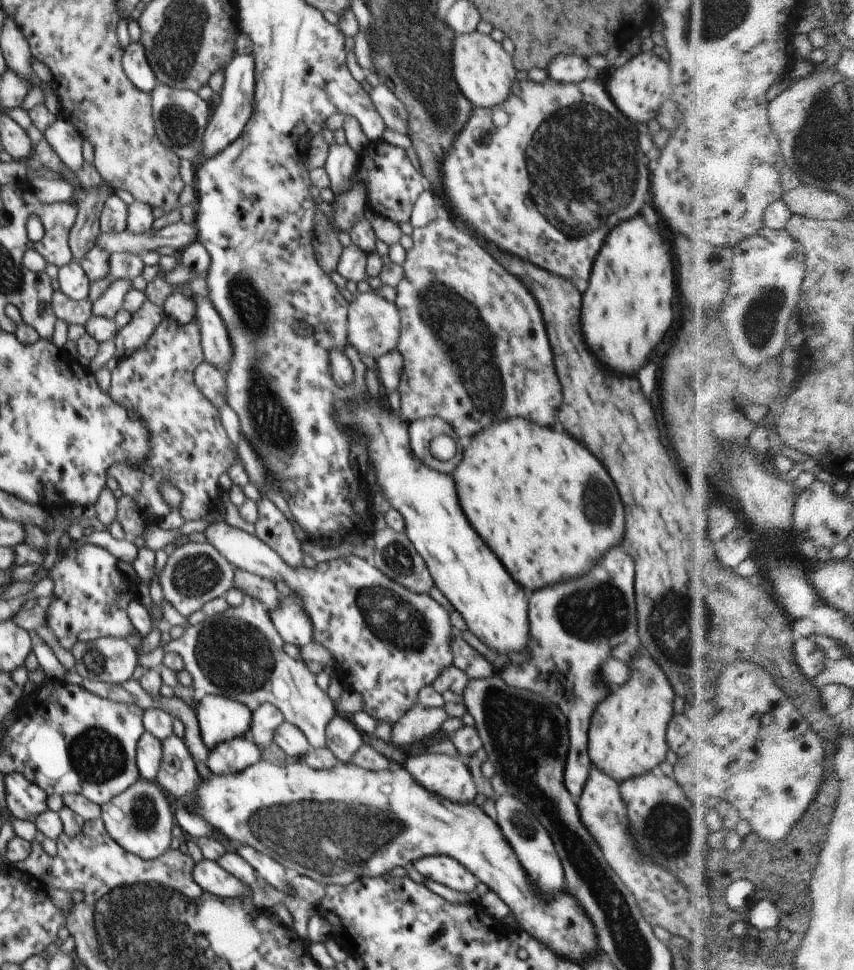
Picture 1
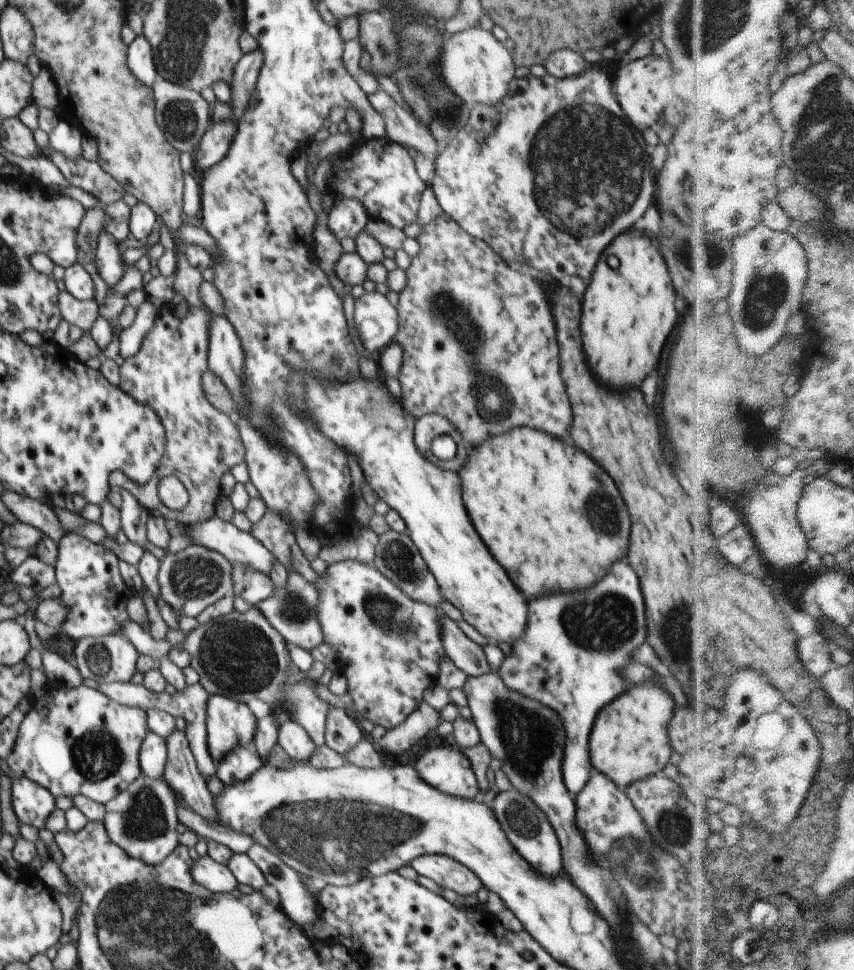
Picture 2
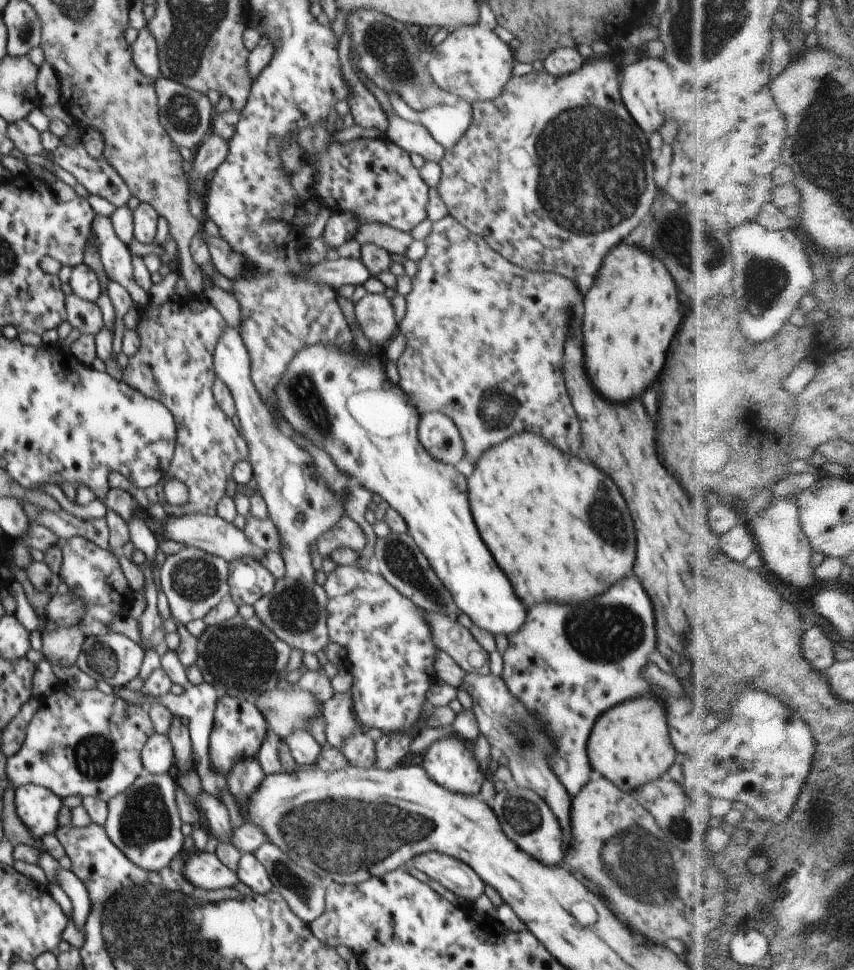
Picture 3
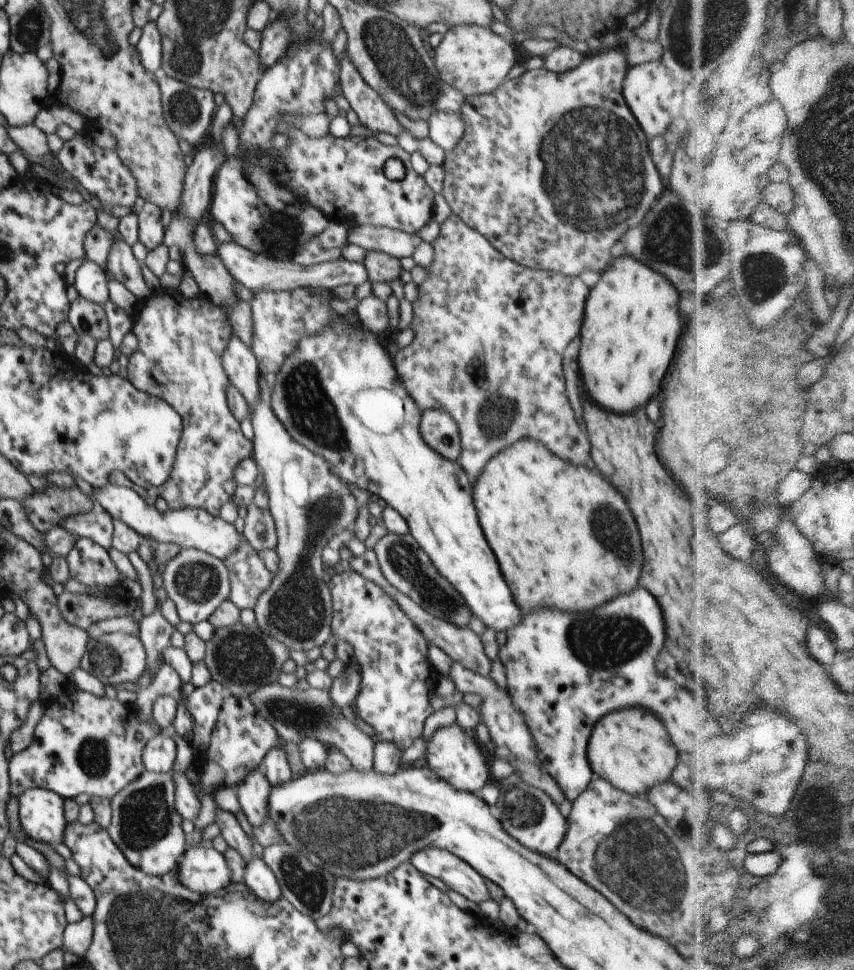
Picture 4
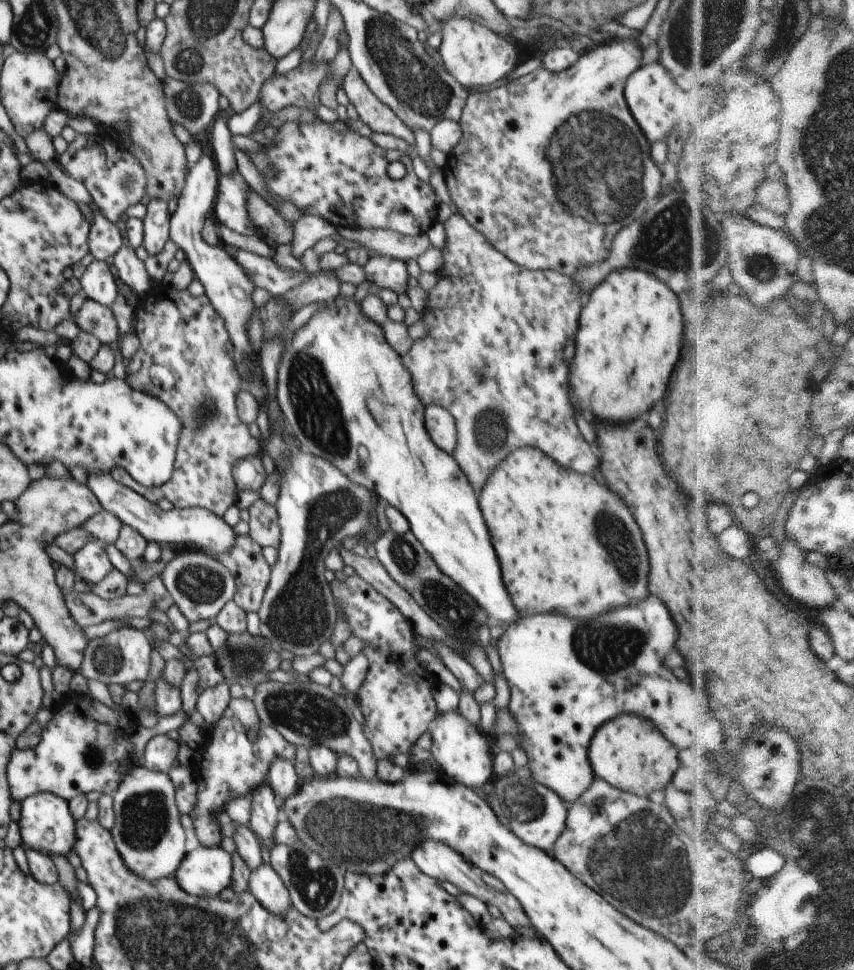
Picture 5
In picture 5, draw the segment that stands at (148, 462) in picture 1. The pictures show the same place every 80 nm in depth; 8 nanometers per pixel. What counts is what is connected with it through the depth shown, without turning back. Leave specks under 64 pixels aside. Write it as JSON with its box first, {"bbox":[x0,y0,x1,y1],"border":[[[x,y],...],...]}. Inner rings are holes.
{"bbox":[111,288,262,517],"border":[[[171,288],[166,296],[149,291],[140,297],[134,312],[139,347],[136,354],[126,361],[125,381],[134,390],[148,393],[164,402],[177,414],[183,425],[179,434],[175,467],[168,482],[159,487],[148,488],[133,479],[122,467],[114,467],[111,475],[151,503],[157,504],[160,499],[168,499],[180,510],[202,507],[223,517],[236,503],[239,491],[233,479],[235,462],[241,458],[262,454],[261,439],[250,434],[248,425],[240,420],[237,413],[237,395],[246,386],[237,371],[235,346],[230,340],[224,319],[216,312],[206,294],[197,297],[196,294],[190,294],[188,289]]]}

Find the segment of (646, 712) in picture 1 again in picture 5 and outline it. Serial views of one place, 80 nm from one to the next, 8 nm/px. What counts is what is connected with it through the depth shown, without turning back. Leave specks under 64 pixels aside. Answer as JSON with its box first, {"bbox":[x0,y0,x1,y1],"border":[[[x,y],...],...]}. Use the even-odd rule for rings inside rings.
{"bbox":[588,716,686,797],"border":[[[622,716],[606,722],[594,733],[588,749],[590,766],[596,779],[604,779],[608,784],[624,792],[649,797],[652,792],[665,790],[667,784],[672,782],[674,773],[685,761],[686,757],[663,734],[656,730],[656,725],[647,718],[638,716]]]}

